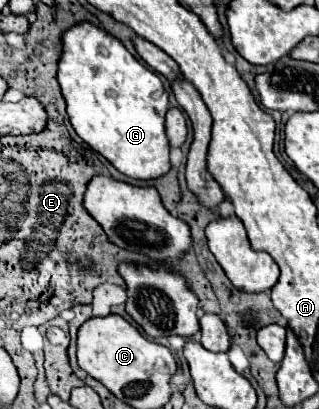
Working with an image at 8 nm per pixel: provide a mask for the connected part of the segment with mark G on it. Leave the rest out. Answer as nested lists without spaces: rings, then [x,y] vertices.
[[[75,24],[69,32],[63,34],[65,50],[59,62],[57,80],[61,84],[67,114],[79,138],[89,144],[95,152],[105,156],[121,174],[133,180],[155,180],[165,176],[171,170],[169,160],[169,140],[165,134],[165,114],[169,110],[169,94],[161,78],[141,64],[127,48],[107,34],[103,28],[93,24]]]

